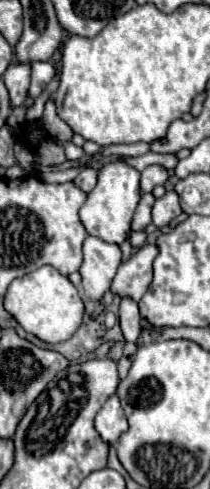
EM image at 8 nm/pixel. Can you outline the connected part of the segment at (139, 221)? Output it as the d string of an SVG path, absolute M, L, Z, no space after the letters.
M143 194L139 200L139 206L135 210L133 222L131 222L131 230L145 230L147 224L151 222L151 208L153 208L155 196L153 194Z

